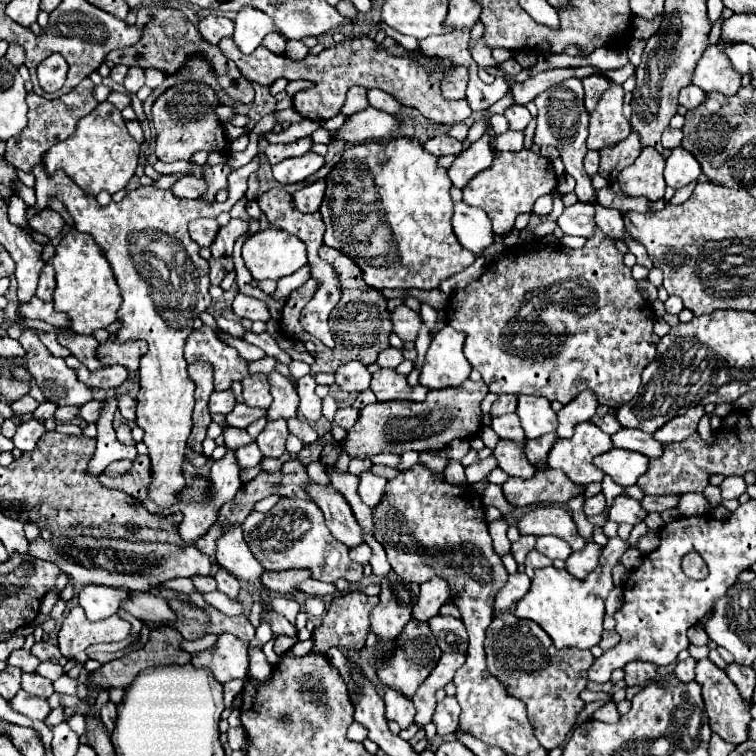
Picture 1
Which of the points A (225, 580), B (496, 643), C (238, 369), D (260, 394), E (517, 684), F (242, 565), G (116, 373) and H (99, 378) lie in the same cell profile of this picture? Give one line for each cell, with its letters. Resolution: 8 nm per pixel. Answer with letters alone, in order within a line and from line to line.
A
B E
C
D
F
G H

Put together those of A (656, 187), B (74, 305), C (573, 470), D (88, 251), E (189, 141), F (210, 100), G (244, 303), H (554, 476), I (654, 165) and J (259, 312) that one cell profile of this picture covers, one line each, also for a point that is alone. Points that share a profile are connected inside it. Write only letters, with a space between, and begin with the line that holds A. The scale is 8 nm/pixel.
A I
B D
C
E F
G J
H

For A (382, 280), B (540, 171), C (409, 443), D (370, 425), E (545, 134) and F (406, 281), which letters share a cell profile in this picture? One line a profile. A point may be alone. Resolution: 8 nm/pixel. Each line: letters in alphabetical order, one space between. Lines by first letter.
A F
B
C D
E

